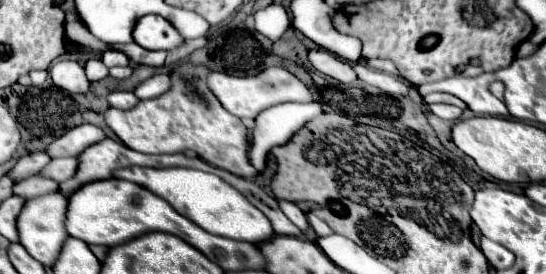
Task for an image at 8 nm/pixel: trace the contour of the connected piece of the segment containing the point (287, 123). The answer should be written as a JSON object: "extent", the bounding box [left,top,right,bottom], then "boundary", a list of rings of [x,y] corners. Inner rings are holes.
{"extent":[250,103,322,169],"boundary":[[[280,103],[270,109],[264,109],[256,117],[256,127],[252,131],[252,149],[250,163],[256,169],[264,169],[264,159],[272,147],[286,145],[292,135],[302,129],[308,121],[322,115],[322,105],[312,103]]]}

